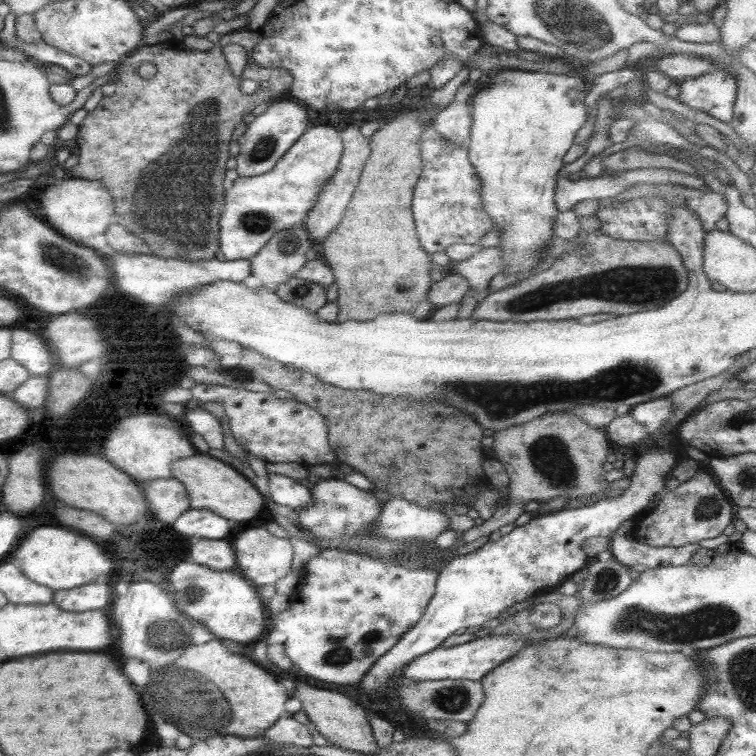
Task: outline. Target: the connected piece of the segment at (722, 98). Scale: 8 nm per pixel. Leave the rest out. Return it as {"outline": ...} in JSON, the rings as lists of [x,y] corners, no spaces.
{"outline":[[[714,67],[712,72],[679,81],[678,85],[679,92],[674,99],[679,104],[729,123],[736,95],[736,85],[729,71]]]}

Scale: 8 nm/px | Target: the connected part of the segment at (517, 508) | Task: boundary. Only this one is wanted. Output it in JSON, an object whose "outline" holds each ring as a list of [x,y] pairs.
{"outline":[[[561,413],[559,416],[538,416],[529,422],[510,426],[500,431],[493,431],[491,434],[492,456],[495,456],[501,466],[504,466],[505,472],[509,478],[509,493],[504,503],[497,505],[491,518],[484,520],[478,526],[473,525],[468,530],[458,534],[458,541],[453,546],[460,546],[475,542],[481,536],[488,536],[493,530],[498,530],[501,526],[513,523],[518,516],[524,512],[523,506],[529,500],[539,500],[540,503],[548,502],[555,497],[565,497],[565,502],[581,496],[589,496],[599,490],[607,492],[609,482],[603,480],[603,462],[611,458],[610,441],[604,431],[604,428],[591,428],[583,424],[579,418],[573,414]]]}

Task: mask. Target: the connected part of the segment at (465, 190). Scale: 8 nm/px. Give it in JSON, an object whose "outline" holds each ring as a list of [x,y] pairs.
{"outline":[[[428,122],[419,136],[421,172],[413,185],[410,210],[423,252],[444,252],[450,244],[475,245],[494,224],[483,211],[479,177],[468,161],[465,145],[455,146],[435,134]]]}

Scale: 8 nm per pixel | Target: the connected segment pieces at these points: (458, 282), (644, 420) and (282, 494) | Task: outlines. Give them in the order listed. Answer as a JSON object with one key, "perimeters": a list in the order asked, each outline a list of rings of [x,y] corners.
{"perimeters":[[[[457,274],[444,276],[437,282],[432,282],[427,292],[427,302],[435,310],[453,303],[459,303],[467,293],[468,283]]],[[[661,397],[645,403],[637,404],[630,408],[629,415],[633,420],[645,427],[645,431],[650,437],[659,427],[663,427],[664,423],[670,418],[672,407],[668,402],[668,398]]],[[[267,471],[265,486],[269,500],[282,510],[301,510],[311,502],[311,491],[305,487],[303,479],[293,480]]]]}

